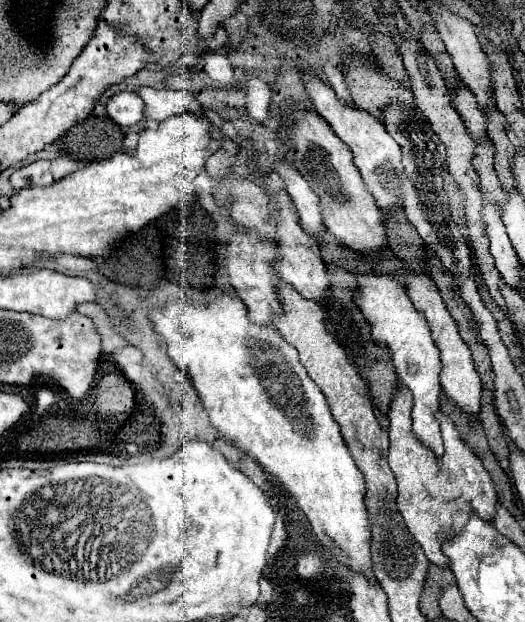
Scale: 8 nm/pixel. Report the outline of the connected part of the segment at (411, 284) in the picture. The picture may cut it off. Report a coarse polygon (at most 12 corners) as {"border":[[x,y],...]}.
{"border":[[404,273],[406,291],[440,349],[442,389],[478,417],[482,385],[468,345],[426,273]]}

